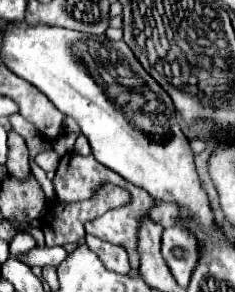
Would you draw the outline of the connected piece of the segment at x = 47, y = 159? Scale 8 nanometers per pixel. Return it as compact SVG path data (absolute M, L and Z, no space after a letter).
M49 149L49 153L39 153L39 155L33 159L33 163L35 163L37 167L41 167L43 171L55 171L55 169L57 169L57 163L59 163L59 155L57 155L53 149Z

